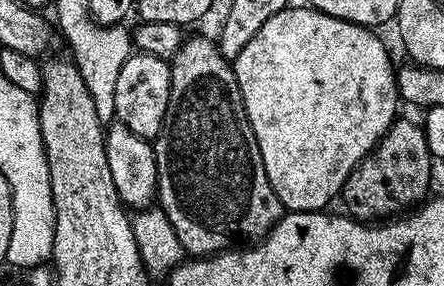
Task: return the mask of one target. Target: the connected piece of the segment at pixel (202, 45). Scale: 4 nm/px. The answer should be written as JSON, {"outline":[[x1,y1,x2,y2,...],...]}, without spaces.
{"outline":[[194,35,184,40,183,46,175,52,169,64,169,107,163,120,163,129,153,141,159,181,158,207,175,228,184,254,192,258,206,259,248,243,262,242,285,210,265,175,261,147,257,147,232,62,219,54,218,44,214,40]]}

